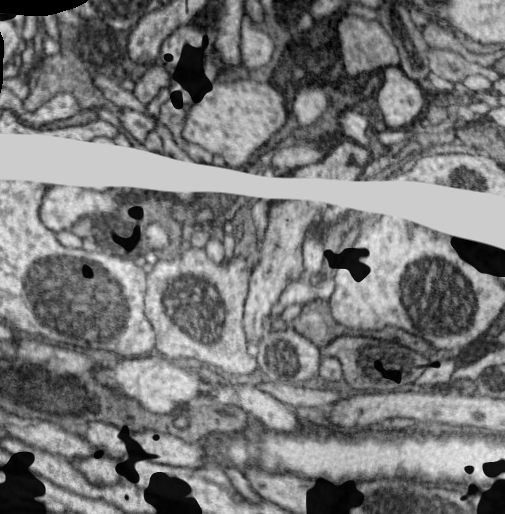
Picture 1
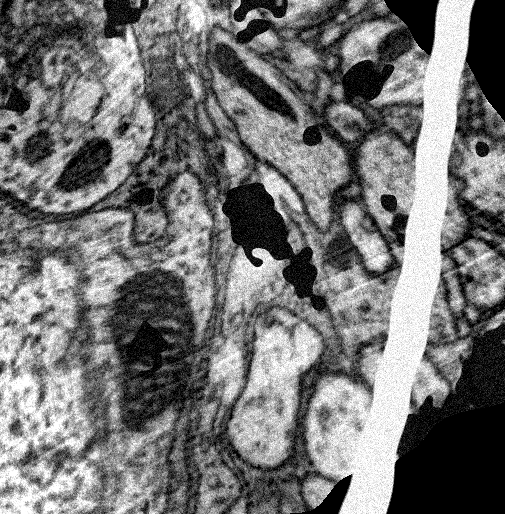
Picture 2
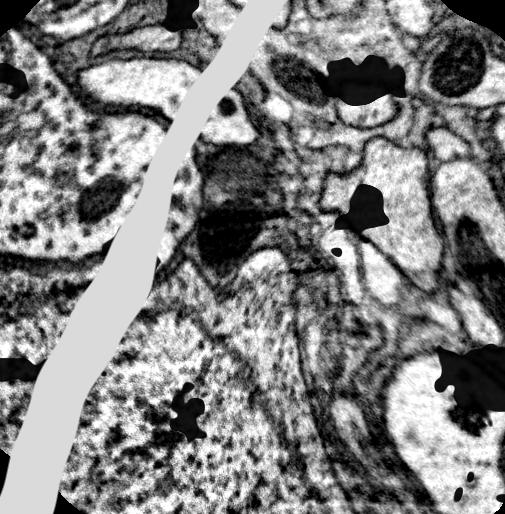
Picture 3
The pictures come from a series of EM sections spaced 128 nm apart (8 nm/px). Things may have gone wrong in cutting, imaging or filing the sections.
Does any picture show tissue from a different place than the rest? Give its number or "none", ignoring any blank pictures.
1

